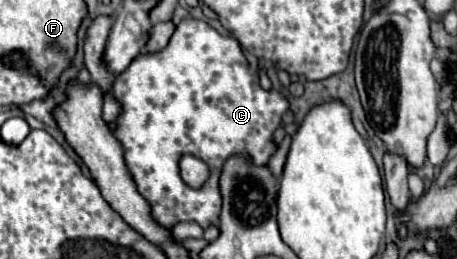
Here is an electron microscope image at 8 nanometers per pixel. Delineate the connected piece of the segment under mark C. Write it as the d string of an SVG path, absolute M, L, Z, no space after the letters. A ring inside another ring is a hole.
M185 18L175 28L169 44L157 54L141 54L131 66L115 78L113 94L123 106L123 114L117 120L115 136L123 144L127 168L153 208L153 218L165 228L173 228L177 222L193 220L203 228L217 224L221 214L221 190L217 190L217 178L223 164L231 156L249 156L255 166L267 164L275 152L273 132L277 130L283 112L289 102L275 90L263 90L259 78L249 74L247 58L235 36L223 36L203 20ZM183 154L197 156L209 166L209 180L201 188L189 188L179 176L179 158Z

